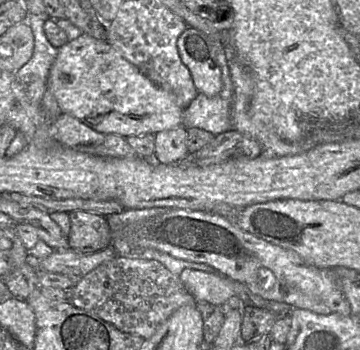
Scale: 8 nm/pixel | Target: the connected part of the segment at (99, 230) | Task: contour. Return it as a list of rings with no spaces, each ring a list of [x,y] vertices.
[[[76,210],[69,213],[69,249],[77,254],[90,255],[111,246],[111,228],[106,217]]]

